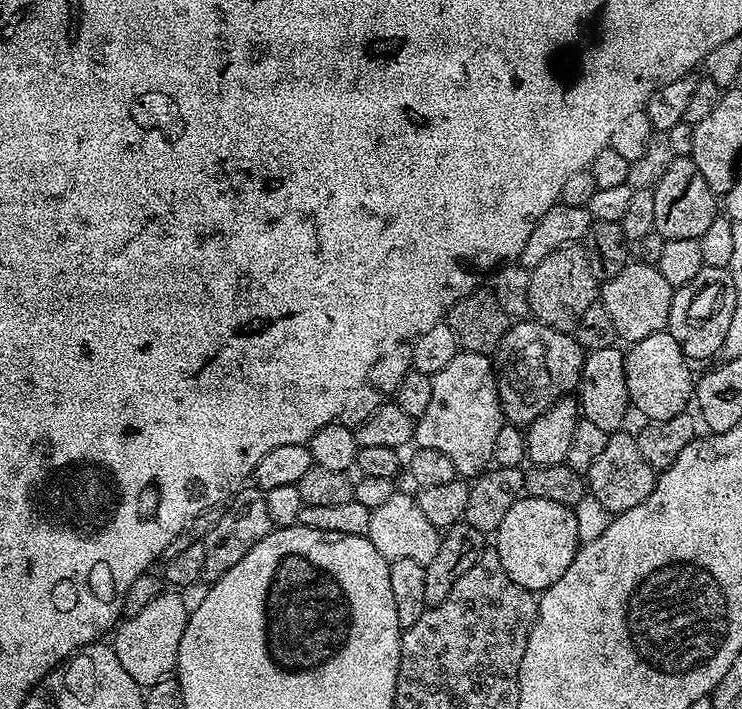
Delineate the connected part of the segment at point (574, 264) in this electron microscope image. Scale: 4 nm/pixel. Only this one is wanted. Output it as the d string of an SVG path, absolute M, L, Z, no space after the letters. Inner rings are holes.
M580 246L559 248L546 262L539 264L530 272L530 294L528 311L541 324L556 328L560 332L571 333L578 318L586 311L586 306L597 303L598 276L594 271L590 256Z

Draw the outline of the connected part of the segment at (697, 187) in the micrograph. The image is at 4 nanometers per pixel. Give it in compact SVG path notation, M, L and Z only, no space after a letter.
M678 156L666 166L666 174L652 189L654 194L654 230L662 234L665 240L674 238L690 238L699 240L710 222L718 214L717 193L706 186L706 178L702 178L698 166L694 166L691 156Z

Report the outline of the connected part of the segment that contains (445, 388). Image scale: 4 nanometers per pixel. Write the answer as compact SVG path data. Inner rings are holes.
M460 350L454 358L450 358L447 366L442 366L442 370L438 370L431 377L430 403L426 405L426 414L416 420L415 447L438 450L446 454L446 458L454 462L457 477L475 478L493 463L494 437L506 422L504 411L500 408L493 361L483 352Z

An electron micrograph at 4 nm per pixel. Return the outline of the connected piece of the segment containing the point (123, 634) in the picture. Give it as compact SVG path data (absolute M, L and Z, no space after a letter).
M176 590L161 591L160 596L146 606L146 610L127 617L115 629L114 647L118 662L122 662L126 674L130 674L141 689L147 690L154 682L162 682L175 673L178 646L182 646L182 634L190 611L189 605L184 605L180 596L183 595Z

